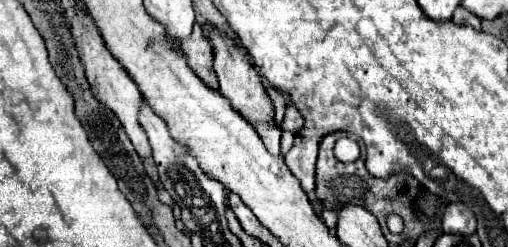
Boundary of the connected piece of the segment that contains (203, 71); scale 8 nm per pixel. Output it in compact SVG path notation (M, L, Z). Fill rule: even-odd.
M196 22L196 28L192 30L192 36L188 38L188 44L184 44L184 54L188 60L188 66L192 72L208 86L218 90L218 78L212 68L212 44L210 40L204 40L204 34L200 34L200 24Z

